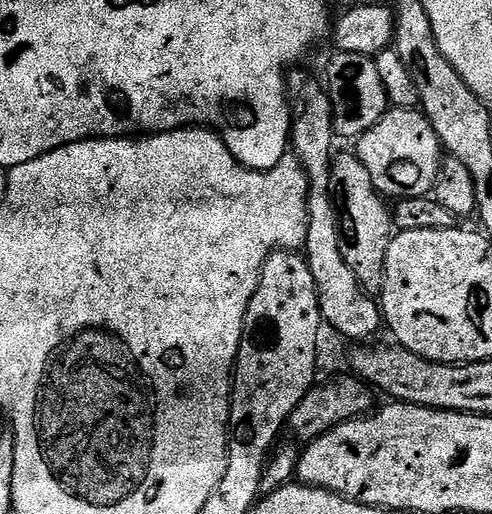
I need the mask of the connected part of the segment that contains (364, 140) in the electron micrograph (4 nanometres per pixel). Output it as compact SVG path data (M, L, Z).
M389 108L361 137L355 138L354 152L370 171L377 193L388 199L423 197L433 192L442 160L442 146L434 127L419 108Z

